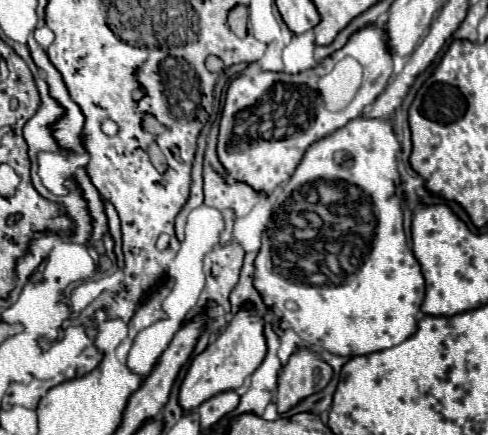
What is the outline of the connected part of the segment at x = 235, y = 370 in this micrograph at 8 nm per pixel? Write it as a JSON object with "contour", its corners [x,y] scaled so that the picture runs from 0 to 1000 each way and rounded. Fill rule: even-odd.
{"contour":[[[508,694],[480,722],[480,731],[463,745],[463,754],[451,759],[447,782],[393,828],[393,841],[369,892],[373,938],[385,947],[385,943],[410,933],[418,920],[426,920],[459,897],[492,892],[500,869],[508,869],[537,837],[545,805],[549,800],[545,800],[537,726],[520,713],[520,699]]]}

